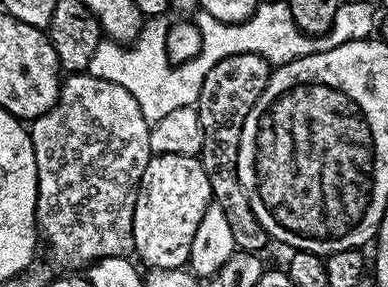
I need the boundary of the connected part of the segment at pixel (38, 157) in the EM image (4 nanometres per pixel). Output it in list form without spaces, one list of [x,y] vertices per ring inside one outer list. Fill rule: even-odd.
[[[88,72],[70,73],[62,81],[57,102],[46,114],[32,119],[28,132],[37,165],[37,229],[59,265],[85,268],[101,258],[123,258],[134,253],[135,200],[151,157],[150,125],[127,88]]]

